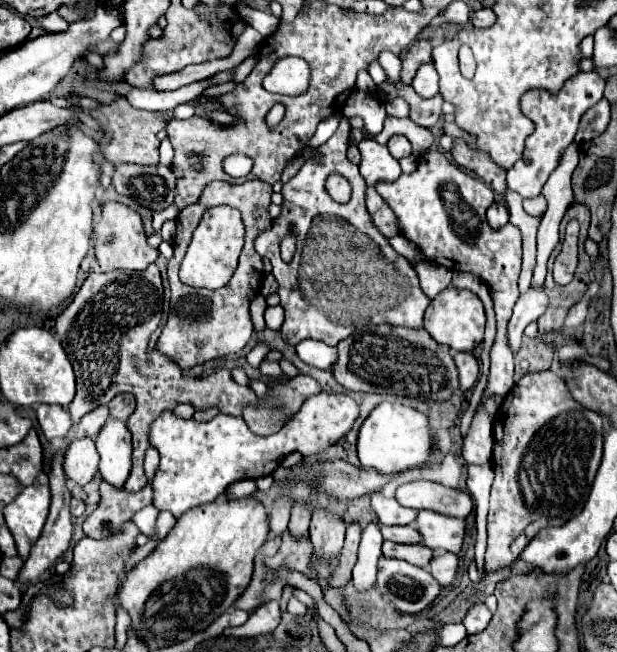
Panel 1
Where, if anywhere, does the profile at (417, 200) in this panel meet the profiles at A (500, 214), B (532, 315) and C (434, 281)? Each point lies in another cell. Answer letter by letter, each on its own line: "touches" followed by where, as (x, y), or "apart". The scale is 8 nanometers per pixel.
A: touches (488, 221)
B: touches (507, 324)
C: touches (439, 265)

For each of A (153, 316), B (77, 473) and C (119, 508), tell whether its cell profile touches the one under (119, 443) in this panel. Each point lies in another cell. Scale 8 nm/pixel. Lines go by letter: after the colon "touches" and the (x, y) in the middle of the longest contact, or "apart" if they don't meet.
A: touches (131, 452)
B: touches (98, 455)
C: touches (112, 485)

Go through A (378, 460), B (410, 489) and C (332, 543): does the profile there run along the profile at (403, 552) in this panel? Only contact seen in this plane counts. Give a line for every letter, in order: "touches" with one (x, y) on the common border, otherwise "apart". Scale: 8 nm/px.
A: apart
B: apart
C: apart

